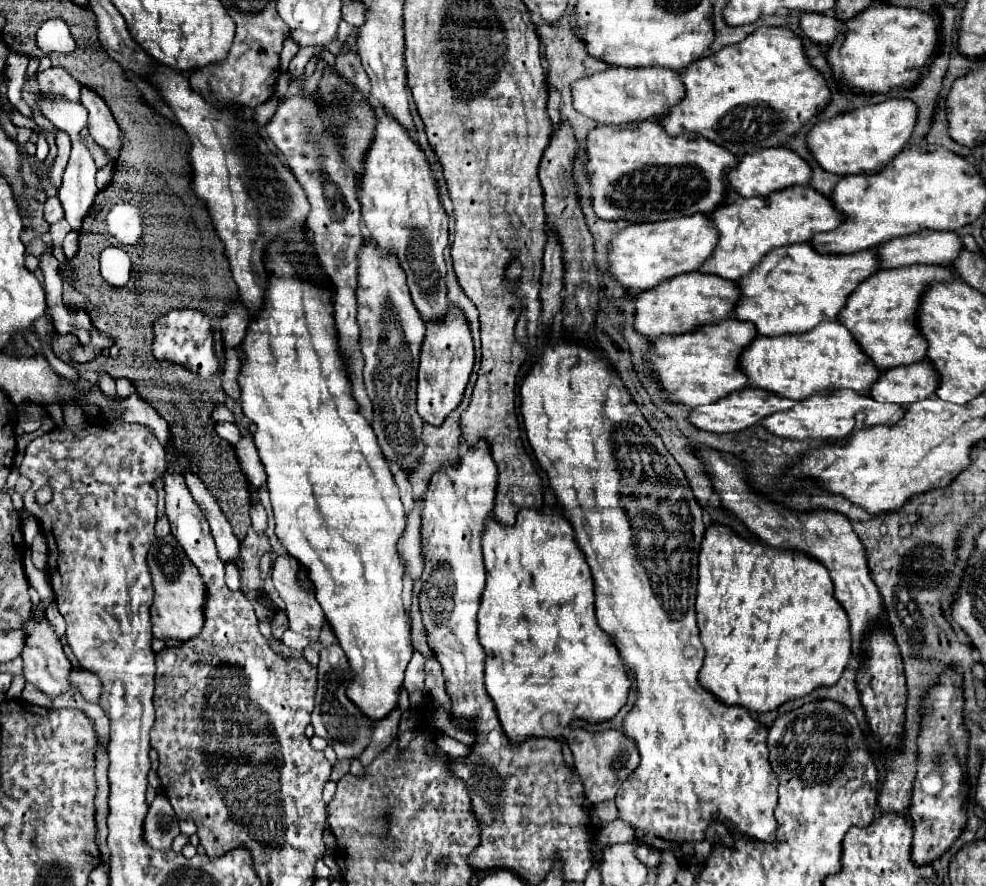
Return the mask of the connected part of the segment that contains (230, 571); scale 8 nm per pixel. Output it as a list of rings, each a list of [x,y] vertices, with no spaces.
[[[227,564],[227,572],[225,572],[225,582],[231,590],[239,590],[239,570],[233,564]]]

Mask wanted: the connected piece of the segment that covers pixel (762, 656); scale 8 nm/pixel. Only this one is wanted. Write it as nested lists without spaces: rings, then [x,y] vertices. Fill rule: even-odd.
[[[711,526],[705,532],[699,552],[695,610],[701,644],[707,652],[699,684],[727,706],[745,706],[757,714],[771,712],[789,700],[807,696],[819,686],[833,686],[851,658],[849,620],[833,596],[827,568],[805,554],[747,542],[725,526]]]

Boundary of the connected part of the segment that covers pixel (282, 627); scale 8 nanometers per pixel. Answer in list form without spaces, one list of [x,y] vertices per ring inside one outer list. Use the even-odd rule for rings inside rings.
[[[273,610],[273,614],[271,614],[271,632],[273,632],[273,638],[279,640],[287,628],[289,628],[289,624],[287,624],[285,610]]]

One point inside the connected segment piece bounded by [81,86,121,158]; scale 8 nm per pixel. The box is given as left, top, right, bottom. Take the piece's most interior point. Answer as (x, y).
(102, 125)

